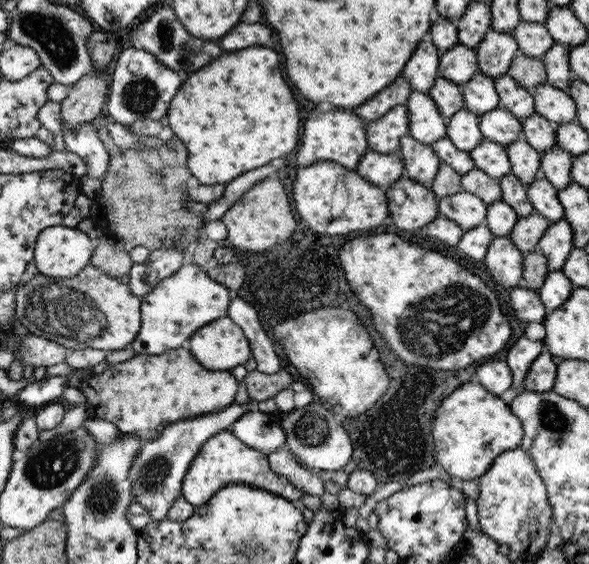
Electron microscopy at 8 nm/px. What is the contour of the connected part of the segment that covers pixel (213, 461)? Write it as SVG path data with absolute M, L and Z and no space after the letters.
M224 429L206 439L192 459L181 486L181 497L193 507L205 505L208 499L215 495L222 487L229 484L243 484L255 486L255 489L268 491L297 504L302 491L288 484L284 477L273 473L269 468L266 455L244 445L232 432Z

